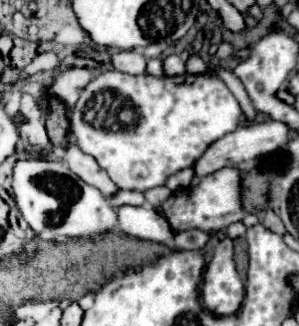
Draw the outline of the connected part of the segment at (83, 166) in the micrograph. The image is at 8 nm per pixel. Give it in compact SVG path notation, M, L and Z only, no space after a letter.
M68 145L66 153L64 153L64 161L66 165L88 185L100 189L100 193L104 197L112 197L118 187L112 183L112 179L108 177L108 173L104 169L100 169L100 165L96 163L96 159L92 159L90 155L82 153L78 145Z

